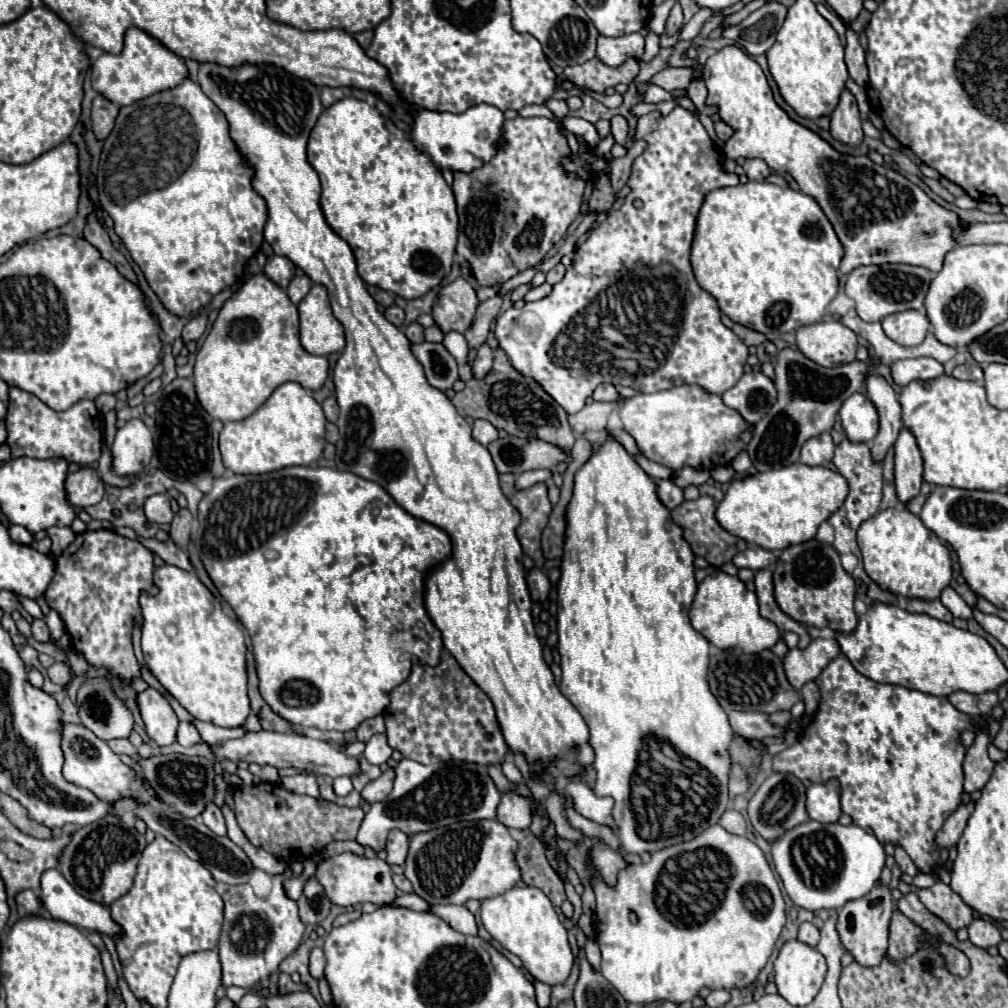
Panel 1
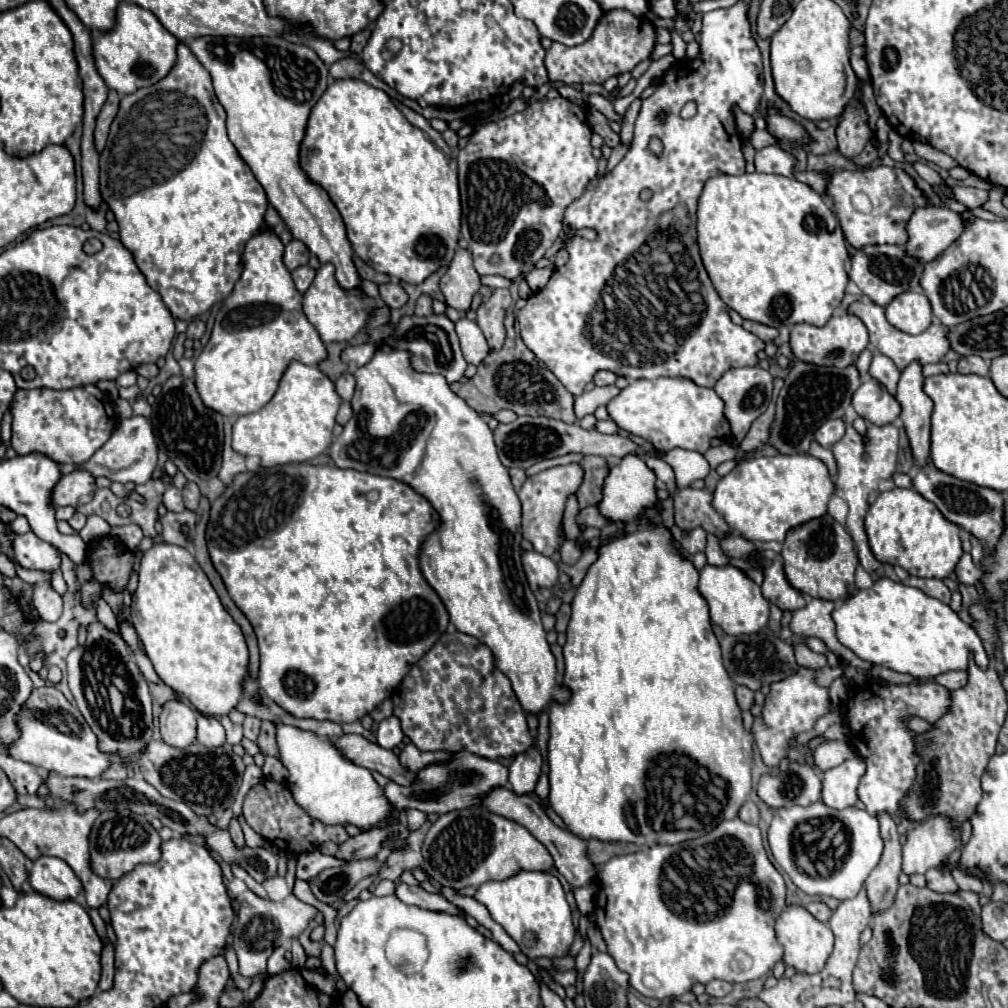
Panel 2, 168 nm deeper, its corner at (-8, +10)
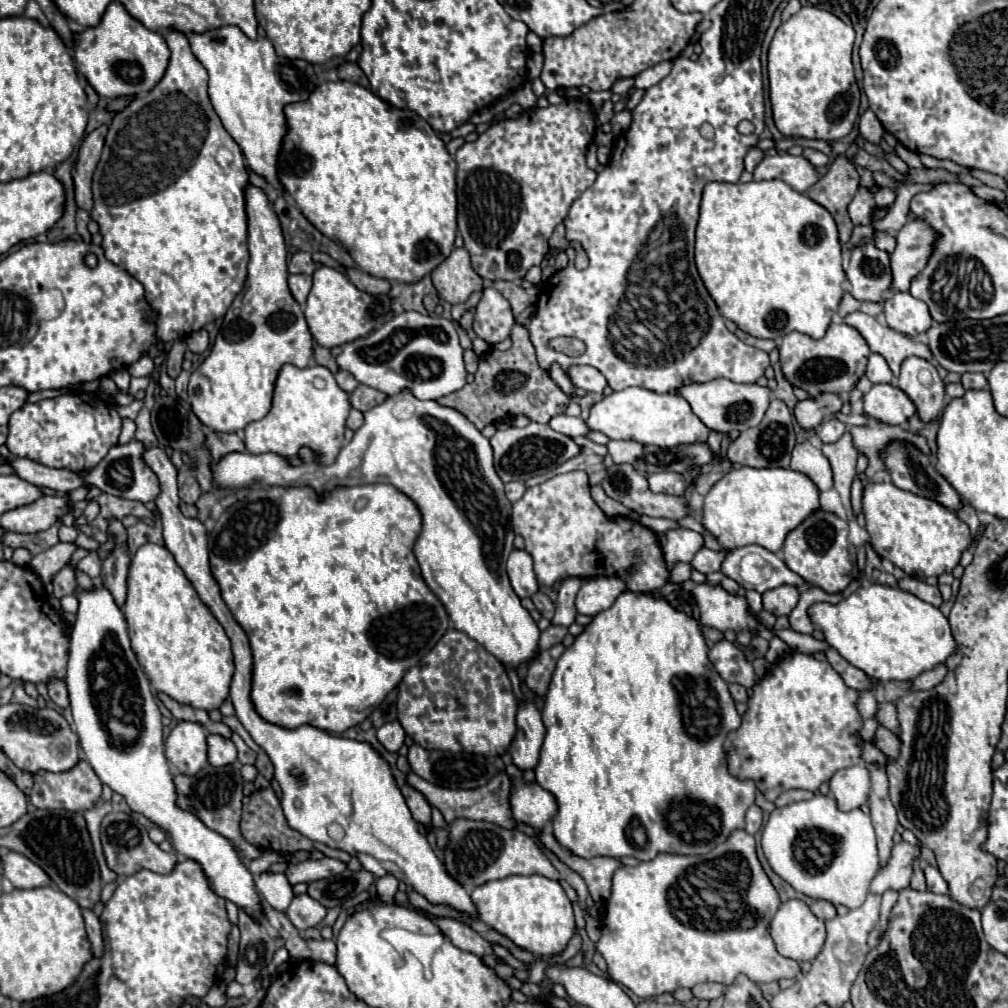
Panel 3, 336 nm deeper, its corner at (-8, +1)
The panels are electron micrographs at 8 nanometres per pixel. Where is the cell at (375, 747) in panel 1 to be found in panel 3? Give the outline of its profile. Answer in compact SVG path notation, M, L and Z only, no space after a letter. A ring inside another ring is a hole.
M398 720L388 722L388 724L384 724L384 726L378 728L378 740L390 752L398 752L400 746L404 744L404 738L406 738L406 734L404 734L402 724Z

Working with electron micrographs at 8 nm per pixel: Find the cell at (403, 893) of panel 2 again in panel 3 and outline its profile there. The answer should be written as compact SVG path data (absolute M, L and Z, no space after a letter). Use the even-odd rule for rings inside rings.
M434 918L436 926L442 930L442 934L446 934L446 938L450 938L454 942L454 946L458 946L460 950L472 952L476 956L486 956L486 954L494 954L492 944L488 940L484 940L476 930L472 930L468 924L452 920L452 918Z

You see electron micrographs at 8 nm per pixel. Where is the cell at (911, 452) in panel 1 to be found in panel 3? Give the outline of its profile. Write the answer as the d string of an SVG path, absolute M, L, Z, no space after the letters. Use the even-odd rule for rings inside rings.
M910 356L904 360L896 386L912 398L924 422L934 420L946 406L944 382L936 366L924 358Z

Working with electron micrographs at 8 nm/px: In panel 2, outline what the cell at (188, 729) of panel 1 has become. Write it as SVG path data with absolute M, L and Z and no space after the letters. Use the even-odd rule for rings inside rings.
M198 717L196 741L206 747L220 747L224 743L224 727L216 717Z

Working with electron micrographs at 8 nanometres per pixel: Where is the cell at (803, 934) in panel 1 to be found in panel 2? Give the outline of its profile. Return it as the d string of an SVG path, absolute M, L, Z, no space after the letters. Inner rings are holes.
M818 901L818 903L810 903L808 907L806 907L806 911L810 913L810 915L814 915L818 921L822 921L822 923L828 923L828 919L830 919L830 915L832 915L832 911L822 903L822 901Z

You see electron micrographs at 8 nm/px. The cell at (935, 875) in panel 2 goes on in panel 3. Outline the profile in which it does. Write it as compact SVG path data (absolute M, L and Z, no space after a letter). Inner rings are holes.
M926 866L926 868L924 868L924 874L926 874L928 890L932 890L934 894L946 894L946 892L948 892L946 880L942 878L942 874L940 874L938 868L934 868L934 866Z

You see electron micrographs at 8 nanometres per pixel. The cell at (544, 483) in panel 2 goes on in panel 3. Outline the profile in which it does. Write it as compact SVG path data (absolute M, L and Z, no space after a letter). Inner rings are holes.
M586 472L558 474L544 484L532 486L512 506L514 532L524 538L526 552L534 558L534 572L542 586L552 586L564 578L598 578L618 576L626 582L630 592L654 592L668 582L668 568L662 556L662 548L654 530L626 516L606 516L590 496L590 484Z

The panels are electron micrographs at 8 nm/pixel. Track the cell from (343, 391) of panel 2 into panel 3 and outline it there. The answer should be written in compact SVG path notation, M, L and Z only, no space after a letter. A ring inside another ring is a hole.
M338 370L338 372L336 372L336 382L338 382L338 386L340 386L342 390L346 390L346 392L352 392L352 390L358 386L358 380L356 380L350 372L346 372L346 370Z

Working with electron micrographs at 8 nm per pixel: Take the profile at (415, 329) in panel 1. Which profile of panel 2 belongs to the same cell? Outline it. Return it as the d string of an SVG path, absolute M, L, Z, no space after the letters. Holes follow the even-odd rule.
M422 295L418 301L416 301L416 313L418 317L428 317L432 315L432 299L428 295Z

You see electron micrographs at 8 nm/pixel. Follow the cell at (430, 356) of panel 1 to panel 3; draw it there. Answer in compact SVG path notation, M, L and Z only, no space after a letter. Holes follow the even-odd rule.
M402 312L376 328L366 338L356 338L340 346L336 362L342 370L354 374L360 384L382 390L388 396L408 388L418 400L436 400L466 384L462 346L454 324L440 316L420 312Z

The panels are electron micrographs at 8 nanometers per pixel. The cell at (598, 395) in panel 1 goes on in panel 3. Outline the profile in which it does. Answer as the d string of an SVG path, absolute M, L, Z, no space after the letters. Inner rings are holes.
M570 366L566 374L574 384L574 388L582 388L586 392L596 392L596 394L602 394L606 388L606 378L602 376L600 370L594 370L592 366Z

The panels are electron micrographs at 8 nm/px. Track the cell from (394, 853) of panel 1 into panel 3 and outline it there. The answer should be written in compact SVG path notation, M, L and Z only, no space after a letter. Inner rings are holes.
M410 784L402 786L402 794L406 798L406 804L408 804L414 820L420 822L422 826L428 826L430 824L430 804L426 802L424 794L414 790L414 786L410 786Z

